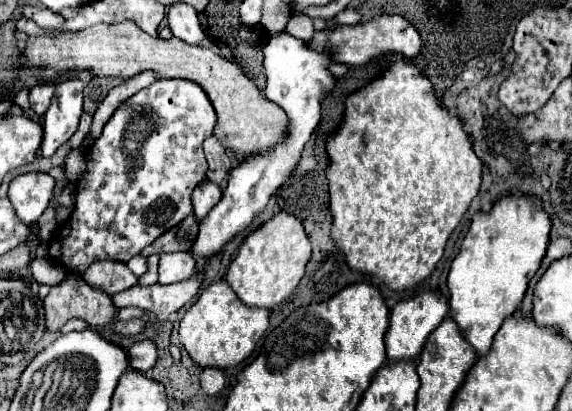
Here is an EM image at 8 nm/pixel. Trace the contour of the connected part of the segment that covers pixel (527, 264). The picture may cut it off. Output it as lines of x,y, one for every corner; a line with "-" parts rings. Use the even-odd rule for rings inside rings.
532,197
498,199
490,213
476,213
460,253
450,265
450,317
458,323
462,337
482,357
490,351
500,325
520,309
530,279
540,269
550,237
550,217
532,209

